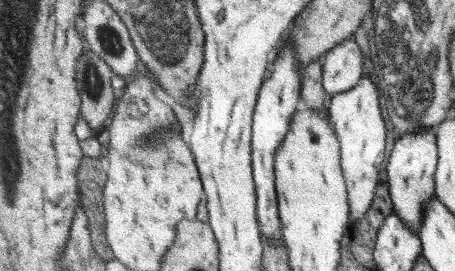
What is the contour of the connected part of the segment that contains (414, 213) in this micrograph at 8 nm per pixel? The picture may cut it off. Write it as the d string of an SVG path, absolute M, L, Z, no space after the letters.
M431 126L427 130L396 139L391 161L386 170L391 186L391 198L395 204L394 214L405 220L405 226L413 228L413 232L417 234L420 234L423 226L427 202L436 196L436 172L439 160L436 134L436 129Z

